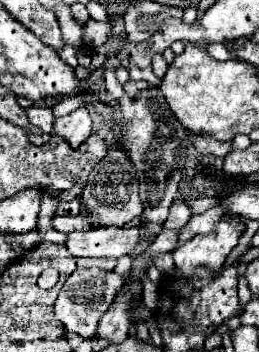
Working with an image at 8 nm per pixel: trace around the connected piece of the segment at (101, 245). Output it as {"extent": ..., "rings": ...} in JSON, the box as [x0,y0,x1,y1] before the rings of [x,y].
{"extent":[67,226,139,258],"rings":[[[105,226],[87,232],[71,232],[67,236],[67,250],[73,256],[105,256],[105,258],[121,258],[131,254],[131,250],[139,242],[139,226],[131,228],[115,228]]]}

